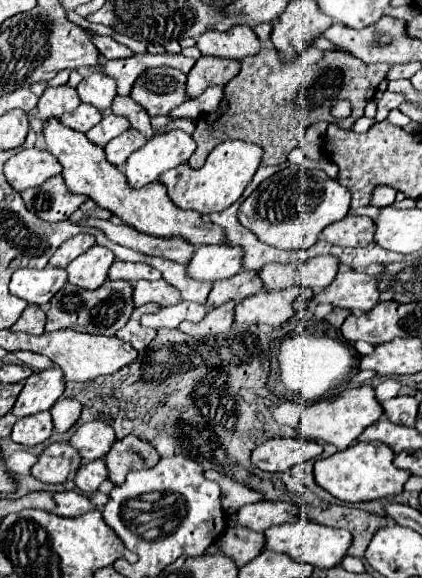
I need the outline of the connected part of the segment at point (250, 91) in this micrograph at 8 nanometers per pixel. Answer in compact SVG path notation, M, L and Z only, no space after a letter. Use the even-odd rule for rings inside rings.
M264 48L264 50L260 50L260 54L256 54L256 58L244 58L240 62L240 72L232 82L226 84L224 98L222 98L218 110L198 118L196 130L192 134L198 148L192 154L188 164L192 168L200 168L204 164L208 152L222 140L242 140L242 142L260 146L264 152L262 154L262 166L284 164L288 160L288 154L304 140L304 132L310 124L316 124L322 120L326 120L330 124L334 122L334 118L330 116L330 108L338 100L350 100L350 104L352 104L352 116L348 120L342 120L342 122L354 124L360 116L364 116L364 106L366 106L366 102L370 102L374 98L376 88L384 80L386 70L388 70L388 66L384 66L384 64L370 64L366 68L366 64L362 64L360 60L356 60L354 56L344 54L344 52L326 52L324 58L320 62L316 62L314 66L308 66L302 70L300 68L290 70L290 66L280 64L274 48L270 48L270 50Z

